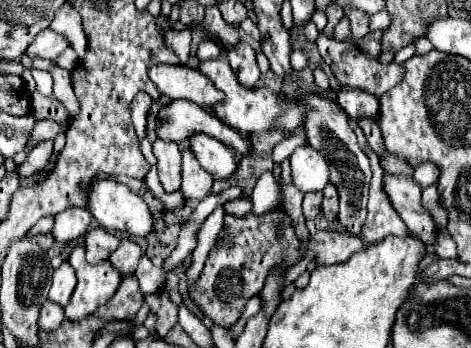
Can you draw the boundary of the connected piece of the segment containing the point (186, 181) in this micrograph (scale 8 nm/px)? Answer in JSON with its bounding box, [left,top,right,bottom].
[182,148,214,200]

